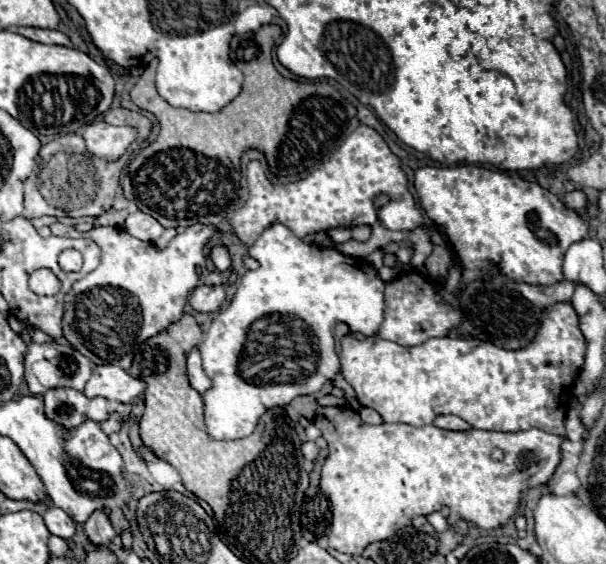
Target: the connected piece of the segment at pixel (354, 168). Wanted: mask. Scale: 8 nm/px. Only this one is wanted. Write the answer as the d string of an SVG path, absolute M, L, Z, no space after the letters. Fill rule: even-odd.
M360 125L329 154L322 165L312 171L312 175L286 185L270 183L260 161L248 163L248 201L230 219L234 233L246 247L252 247L268 223L284 223L296 237L306 237L334 227L350 229L356 225L374 225L376 221L392 231L410 231L424 223L424 217L408 189L408 177L400 167L400 159L390 151L376 129ZM378 195L386 195L388 203L376 207L374 197Z

